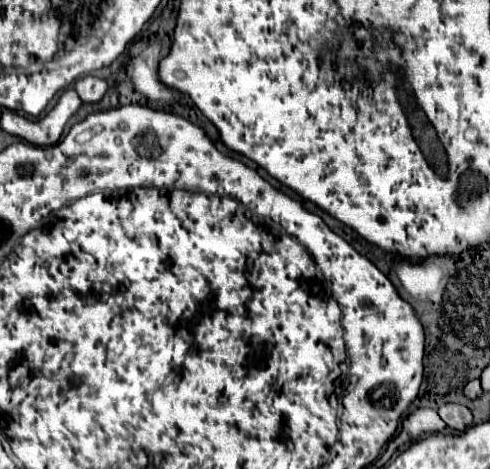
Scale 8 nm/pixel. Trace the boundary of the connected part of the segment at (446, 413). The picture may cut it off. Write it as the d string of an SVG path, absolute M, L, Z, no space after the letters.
M446 403L446 405L442 405L438 409L438 415L444 419L444 423L450 429L454 429L458 433L466 431L472 425L472 413L470 413L470 409L464 407L464 405L458 405L458 403Z

